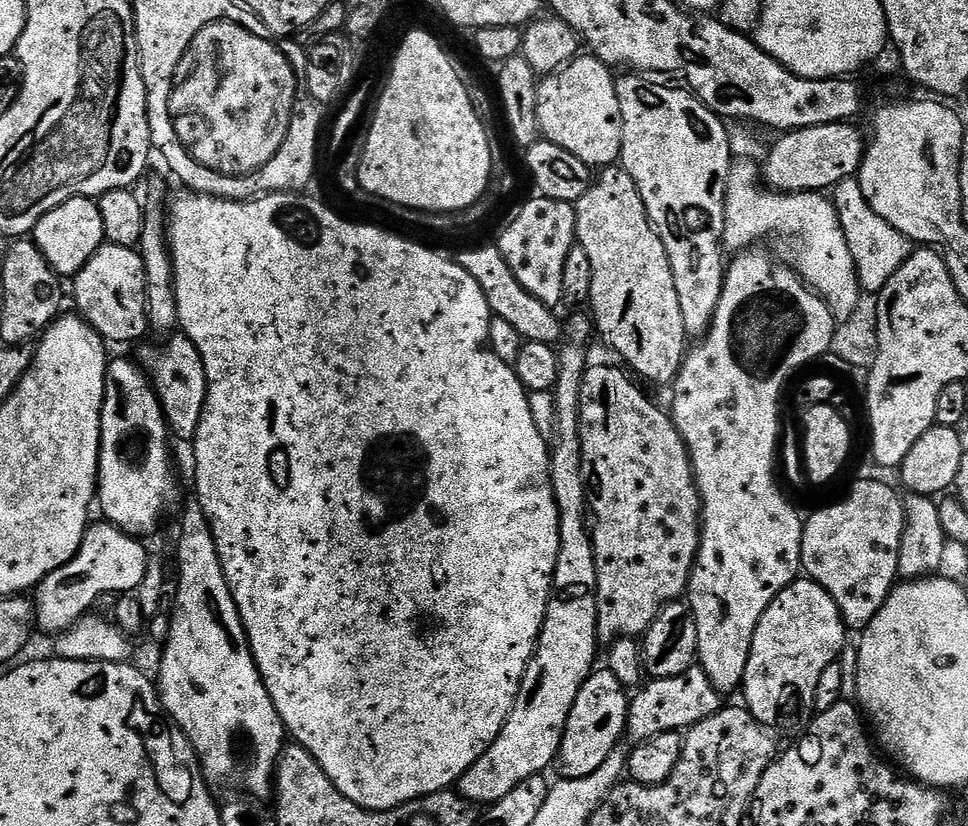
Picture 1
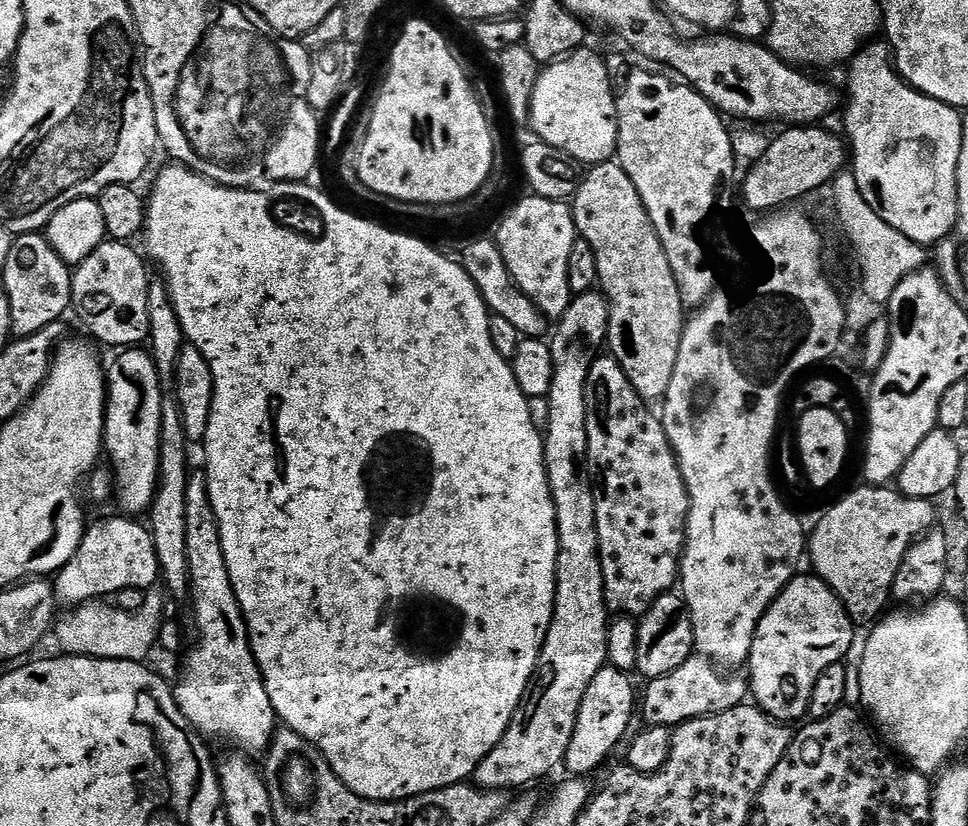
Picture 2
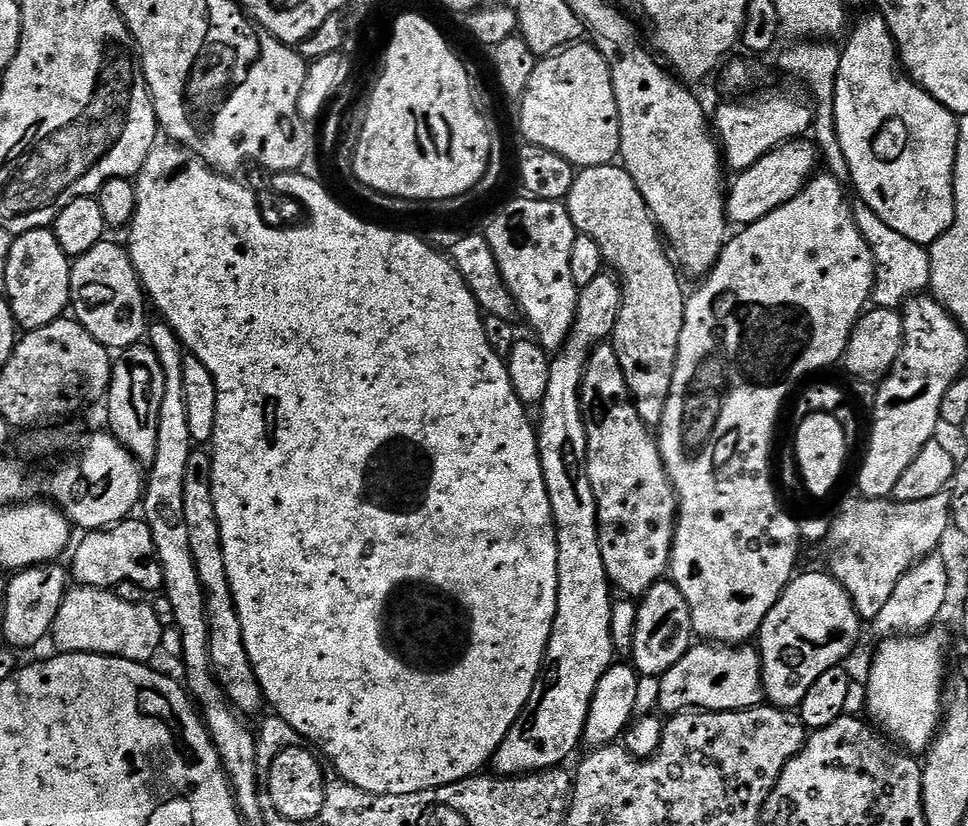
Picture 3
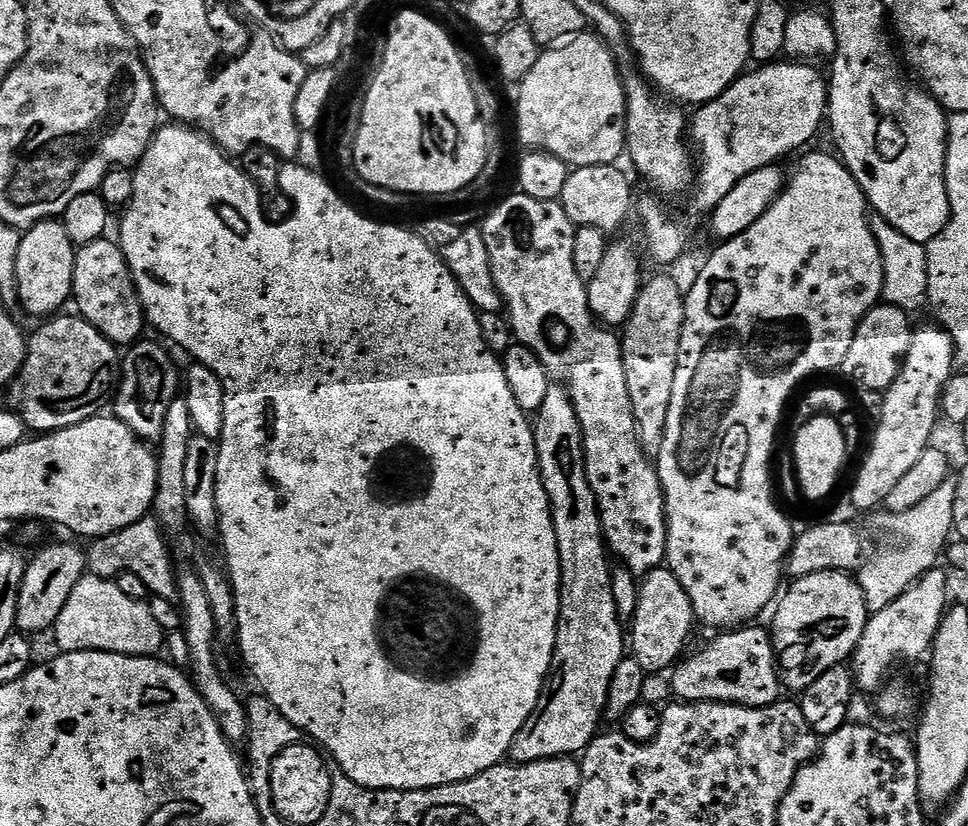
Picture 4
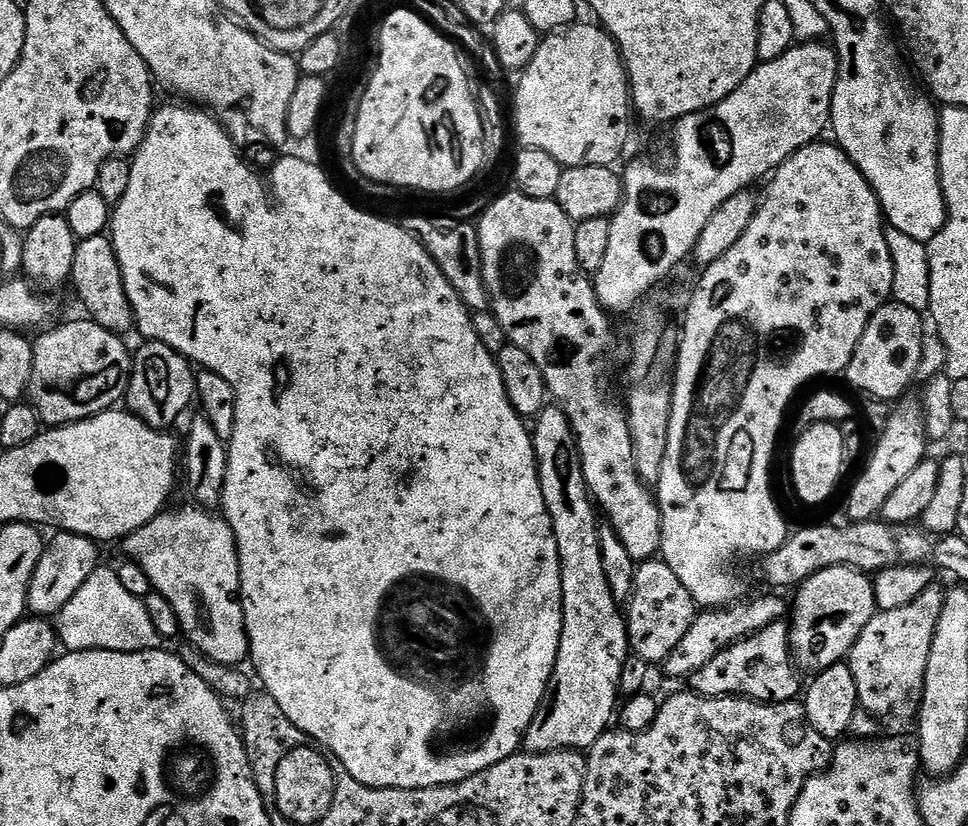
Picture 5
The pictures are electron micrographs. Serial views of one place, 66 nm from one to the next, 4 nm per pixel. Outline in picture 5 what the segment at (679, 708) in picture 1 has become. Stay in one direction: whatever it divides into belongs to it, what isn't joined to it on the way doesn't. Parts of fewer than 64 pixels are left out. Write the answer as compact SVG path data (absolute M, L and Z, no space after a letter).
M777 622L714 654L714 658L710 658L710 662L706 662L702 670L690 677L690 688L697 696L743 696L750 700L761 700L764 704L784 704L787 700L796 700L801 695L802 684L800 688L799 678L801 679L792 657L789 625Z

